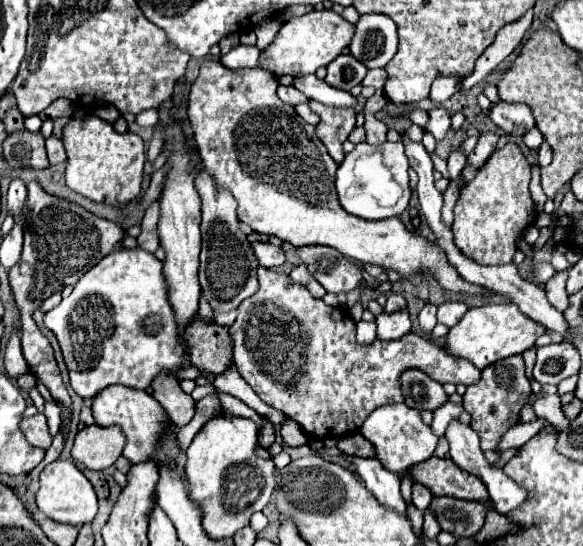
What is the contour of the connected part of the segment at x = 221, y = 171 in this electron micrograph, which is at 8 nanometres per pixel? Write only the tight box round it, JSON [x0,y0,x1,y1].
[189,61,483,295]

